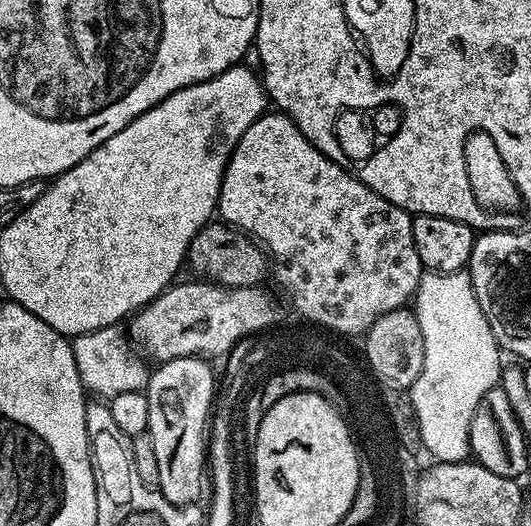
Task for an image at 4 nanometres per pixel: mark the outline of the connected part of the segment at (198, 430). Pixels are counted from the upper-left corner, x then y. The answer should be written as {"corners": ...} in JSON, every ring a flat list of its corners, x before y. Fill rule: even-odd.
{"corners":[[189,355,155,366,146,383,148,397,148,434,156,448,160,477,156,487,169,503,185,508,194,503,208,487,208,420,216,399,216,379,207,360]]}

